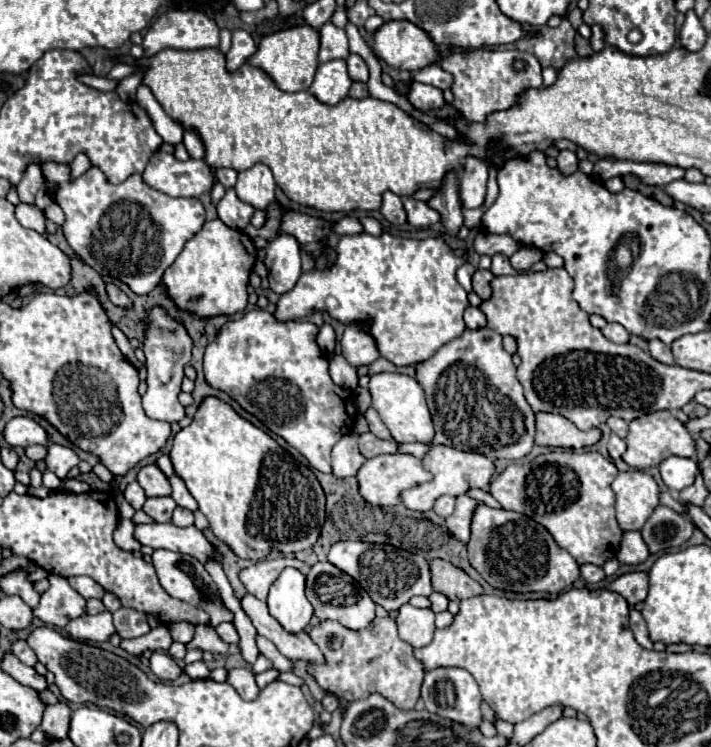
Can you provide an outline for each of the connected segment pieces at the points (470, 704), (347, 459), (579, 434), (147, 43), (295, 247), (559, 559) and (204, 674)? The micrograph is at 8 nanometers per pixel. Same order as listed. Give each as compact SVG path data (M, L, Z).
M439 667L429 673L425 673L423 687L421 687L421 697L425 701L425 709L431 713L437 713L441 717L447 717L451 721L469 725L469 727L479 727L481 723L481 693L479 685L473 679L473 675L467 669L459 667Z
M357 433L343 435L331 451L331 473L339 479L355 475L365 463L365 457L359 453L357 447L357 437Z
M537 413L537 435L535 435L537 445L583 449L595 445L599 437L601 437L599 429L581 431L571 421L565 421L565 417L561 415Z
M167 11L143 37L145 57L163 49L207 49L219 47L219 27L201 11Z
M279 235L269 241L265 249L265 267L269 271L269 285L275 293L291 291L301 275L301 247L293 235Z
M487 505L475 507L467 555L479 575L499 591L557 595L579 579L577 561L555 543L543 525L507 509L491 509Z
M203 661L189 663L189 665L185 665L183 671L185 671L191 679L207 679L207 677L209 677L209 669L207 669L207 665L205 665Z

